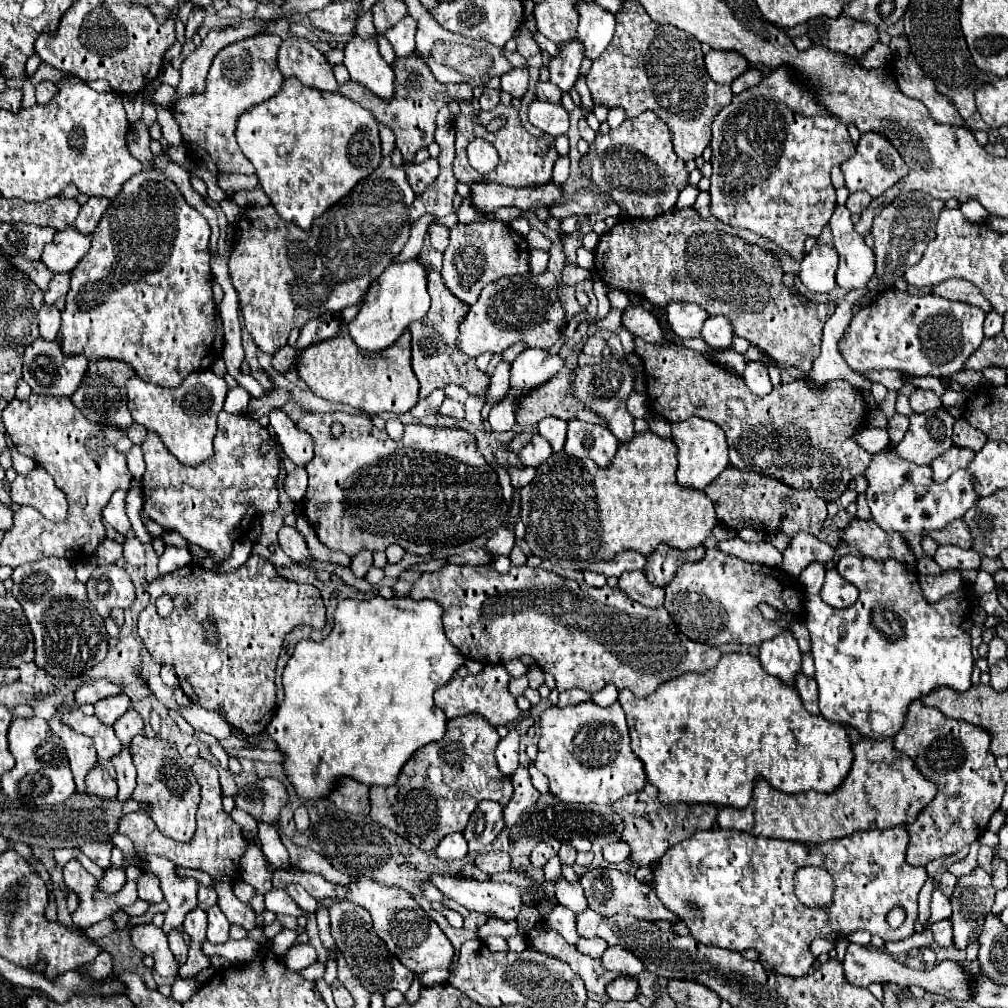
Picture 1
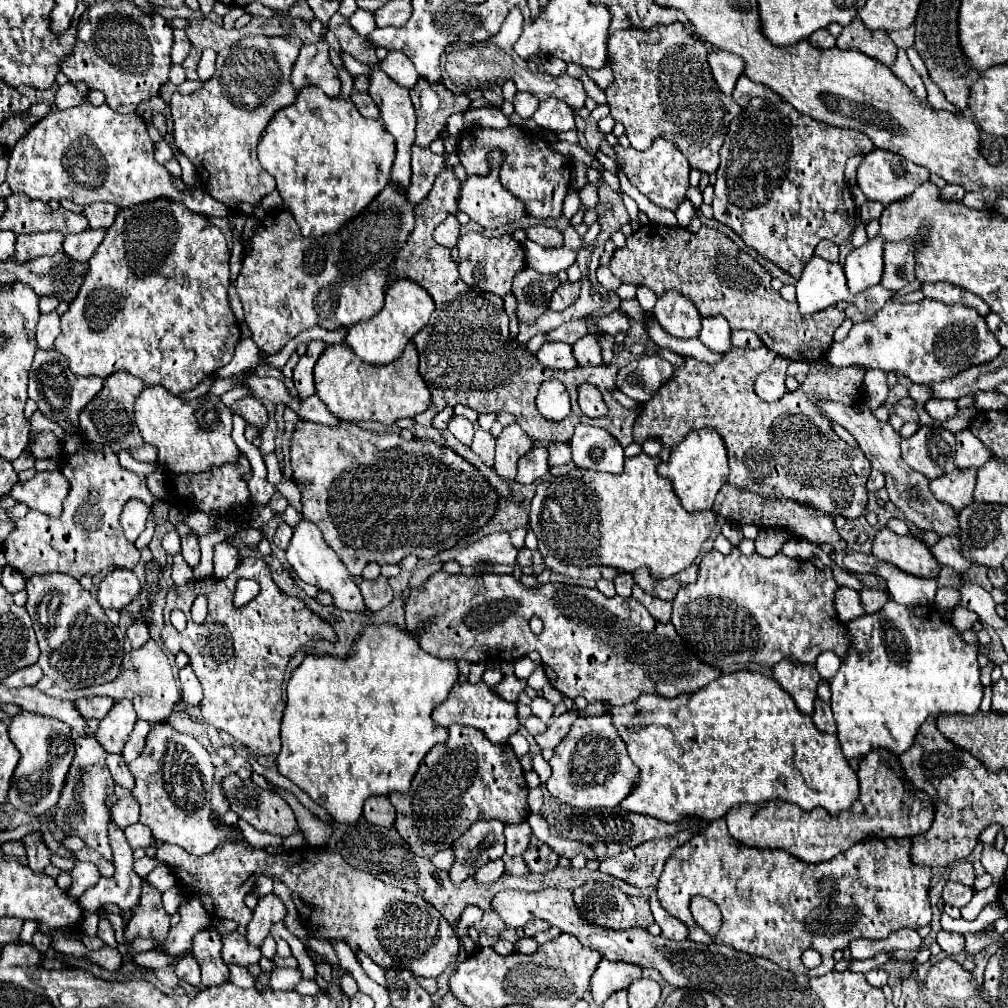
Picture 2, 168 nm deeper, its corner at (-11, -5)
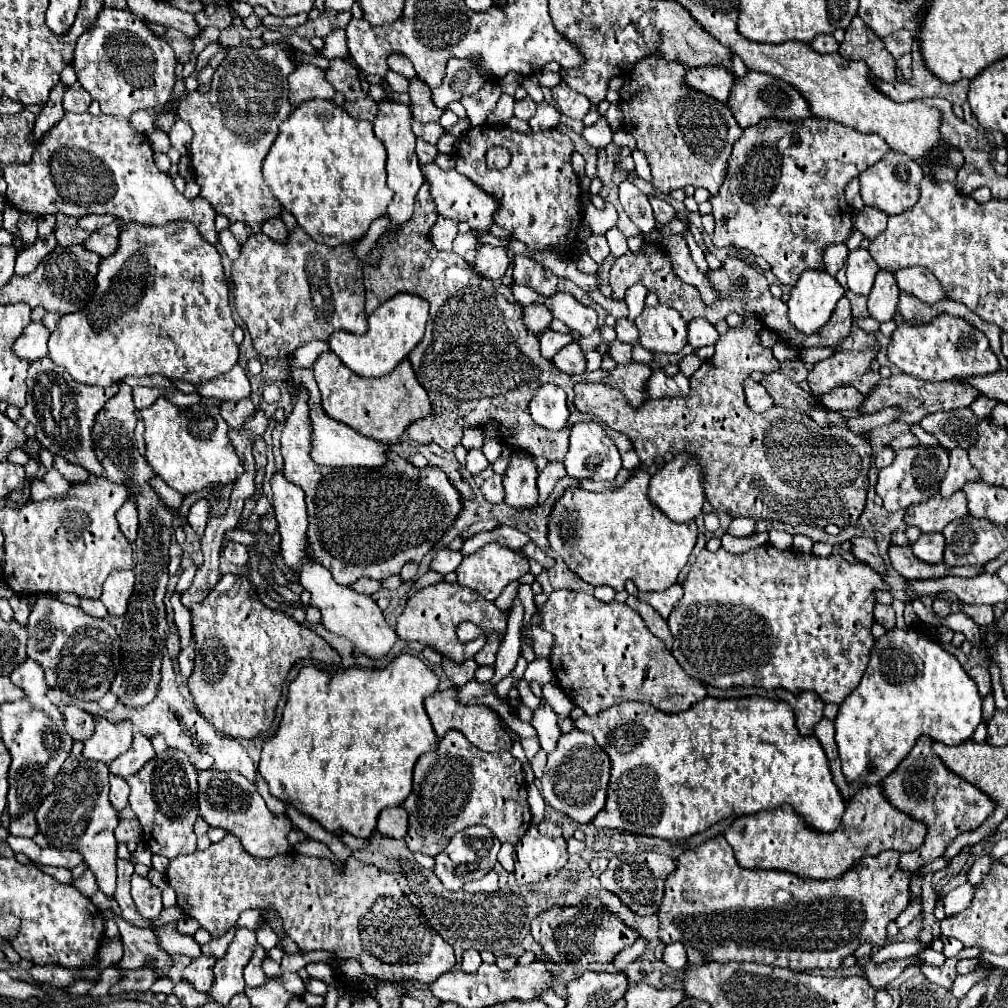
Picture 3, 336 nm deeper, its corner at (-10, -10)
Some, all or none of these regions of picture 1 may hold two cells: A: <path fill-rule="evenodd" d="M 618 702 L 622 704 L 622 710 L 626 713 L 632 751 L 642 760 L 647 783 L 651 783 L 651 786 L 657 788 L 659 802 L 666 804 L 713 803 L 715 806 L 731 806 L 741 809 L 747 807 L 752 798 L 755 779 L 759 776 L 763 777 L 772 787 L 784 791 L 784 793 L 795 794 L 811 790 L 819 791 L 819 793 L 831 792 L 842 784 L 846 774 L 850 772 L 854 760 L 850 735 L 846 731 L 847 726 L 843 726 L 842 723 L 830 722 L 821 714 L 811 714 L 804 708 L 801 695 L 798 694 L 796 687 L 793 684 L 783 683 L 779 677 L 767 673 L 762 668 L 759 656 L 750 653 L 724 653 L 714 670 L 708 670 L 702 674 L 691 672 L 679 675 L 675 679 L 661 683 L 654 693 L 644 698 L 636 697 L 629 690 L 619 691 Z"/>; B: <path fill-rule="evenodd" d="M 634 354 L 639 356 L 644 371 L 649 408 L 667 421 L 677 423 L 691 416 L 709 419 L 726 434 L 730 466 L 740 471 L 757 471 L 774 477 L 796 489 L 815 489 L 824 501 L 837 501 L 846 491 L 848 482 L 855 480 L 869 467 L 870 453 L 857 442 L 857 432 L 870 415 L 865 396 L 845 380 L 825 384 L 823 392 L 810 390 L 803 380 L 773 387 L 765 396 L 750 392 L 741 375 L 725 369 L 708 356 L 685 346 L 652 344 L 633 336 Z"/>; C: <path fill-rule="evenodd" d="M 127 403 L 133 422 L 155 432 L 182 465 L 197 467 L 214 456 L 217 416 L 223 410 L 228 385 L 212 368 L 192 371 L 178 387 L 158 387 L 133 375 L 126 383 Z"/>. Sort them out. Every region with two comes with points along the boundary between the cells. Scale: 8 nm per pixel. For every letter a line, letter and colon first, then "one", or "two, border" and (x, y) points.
A: one
B: one
C: one

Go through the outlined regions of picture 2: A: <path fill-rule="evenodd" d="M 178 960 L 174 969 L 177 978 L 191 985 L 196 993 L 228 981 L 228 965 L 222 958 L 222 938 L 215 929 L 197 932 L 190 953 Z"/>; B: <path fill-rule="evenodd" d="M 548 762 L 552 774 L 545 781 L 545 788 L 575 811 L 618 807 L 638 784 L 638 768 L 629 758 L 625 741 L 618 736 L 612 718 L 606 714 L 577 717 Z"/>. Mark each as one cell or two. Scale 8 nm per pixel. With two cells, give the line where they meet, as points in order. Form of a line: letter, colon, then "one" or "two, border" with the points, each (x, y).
A: two, border (189, 955), (192, 955), (198, 964), (202, 988)
B: one

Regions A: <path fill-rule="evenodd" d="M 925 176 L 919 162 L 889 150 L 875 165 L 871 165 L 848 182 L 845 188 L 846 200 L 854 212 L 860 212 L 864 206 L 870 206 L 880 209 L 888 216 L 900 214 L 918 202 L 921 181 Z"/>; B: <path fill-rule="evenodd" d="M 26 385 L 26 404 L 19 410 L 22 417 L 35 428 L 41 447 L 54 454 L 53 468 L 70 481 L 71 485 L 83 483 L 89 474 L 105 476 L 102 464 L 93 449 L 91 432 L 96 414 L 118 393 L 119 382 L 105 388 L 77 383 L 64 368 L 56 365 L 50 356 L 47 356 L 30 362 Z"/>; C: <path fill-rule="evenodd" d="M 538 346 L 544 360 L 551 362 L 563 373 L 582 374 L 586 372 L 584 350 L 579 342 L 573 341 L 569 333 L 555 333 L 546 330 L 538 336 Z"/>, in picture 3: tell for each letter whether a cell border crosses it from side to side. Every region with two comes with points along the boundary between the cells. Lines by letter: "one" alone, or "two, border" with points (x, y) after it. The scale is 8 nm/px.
A: two, border (857, 177), (861, 200), (864, 205)
B: two, border (54, 454), (57, 453), (71, 462), (80, 464), (89, 473)
C: two, border (572, 341), (566, 344), (551, 359), (551, 362)

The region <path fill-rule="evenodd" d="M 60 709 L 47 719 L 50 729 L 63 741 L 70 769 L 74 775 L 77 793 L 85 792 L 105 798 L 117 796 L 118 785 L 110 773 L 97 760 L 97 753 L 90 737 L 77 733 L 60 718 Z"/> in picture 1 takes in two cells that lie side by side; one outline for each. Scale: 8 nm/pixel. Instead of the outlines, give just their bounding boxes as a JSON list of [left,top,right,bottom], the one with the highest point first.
[[47,709,98,793],[84,762,118,798]]

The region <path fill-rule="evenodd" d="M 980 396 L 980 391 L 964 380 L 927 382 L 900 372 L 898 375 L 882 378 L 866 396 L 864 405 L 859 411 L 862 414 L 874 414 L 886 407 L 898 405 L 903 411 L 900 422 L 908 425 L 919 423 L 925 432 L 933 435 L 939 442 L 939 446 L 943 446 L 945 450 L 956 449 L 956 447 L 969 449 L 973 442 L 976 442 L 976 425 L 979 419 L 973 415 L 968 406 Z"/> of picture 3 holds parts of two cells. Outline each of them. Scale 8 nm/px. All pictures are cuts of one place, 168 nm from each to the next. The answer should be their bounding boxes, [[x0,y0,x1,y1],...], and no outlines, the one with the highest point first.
[[859,372,980,425],[919,407,979,450]]

